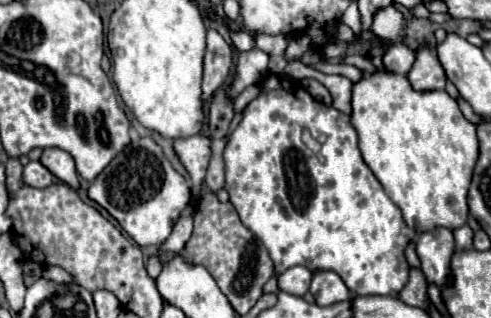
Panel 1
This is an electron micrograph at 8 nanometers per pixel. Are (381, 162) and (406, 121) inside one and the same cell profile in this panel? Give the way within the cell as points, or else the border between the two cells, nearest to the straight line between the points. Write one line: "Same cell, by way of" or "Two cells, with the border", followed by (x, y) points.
Same cell, by way of (394, 137)

